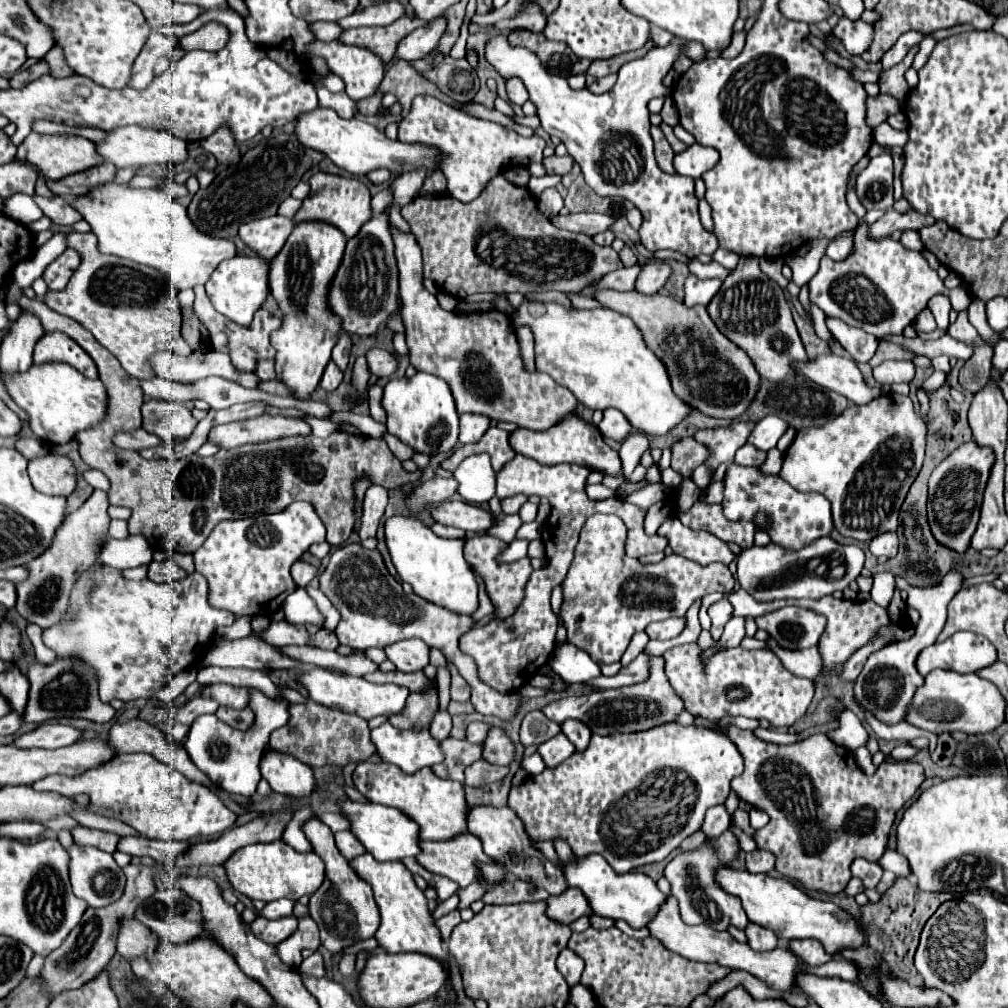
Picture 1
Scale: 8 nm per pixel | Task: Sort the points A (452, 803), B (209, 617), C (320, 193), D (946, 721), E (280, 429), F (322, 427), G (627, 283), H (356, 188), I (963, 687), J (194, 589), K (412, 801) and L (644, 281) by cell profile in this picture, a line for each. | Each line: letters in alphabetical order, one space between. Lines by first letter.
A K
B J
C H
D I
E
F
G
L

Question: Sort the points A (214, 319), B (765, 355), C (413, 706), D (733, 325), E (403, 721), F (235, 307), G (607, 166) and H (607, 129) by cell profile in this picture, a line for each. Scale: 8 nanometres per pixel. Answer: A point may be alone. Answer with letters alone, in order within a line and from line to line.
A
B D
C E
F
G H

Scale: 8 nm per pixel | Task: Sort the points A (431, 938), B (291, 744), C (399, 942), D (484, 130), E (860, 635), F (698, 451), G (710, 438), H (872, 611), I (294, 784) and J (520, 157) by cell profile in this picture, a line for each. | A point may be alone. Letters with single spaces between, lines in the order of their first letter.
A C
B
D J
E H
F
G
I

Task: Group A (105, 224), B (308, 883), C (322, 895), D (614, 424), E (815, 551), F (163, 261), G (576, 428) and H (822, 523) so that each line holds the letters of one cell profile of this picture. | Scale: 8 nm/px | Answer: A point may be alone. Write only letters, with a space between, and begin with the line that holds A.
A F
B
C
D
E
G
H

